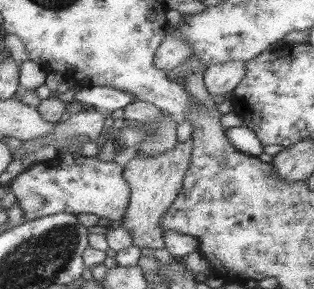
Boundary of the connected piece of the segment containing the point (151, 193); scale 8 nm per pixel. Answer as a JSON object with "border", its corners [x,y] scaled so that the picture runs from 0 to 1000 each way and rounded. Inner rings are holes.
{"border":[[[602,481],[570,491],[548,519],[510,526],[494,540],[439,533],[411,557],[392,592],[398,623],[414,633],[414,699],[389,754],[389,782],[424,820],[420,848],[459,869],[500,872],[519,858],[510,761],[532,744],[538,720],[580,657],[583,619],[615,547],[618,491]]]}

